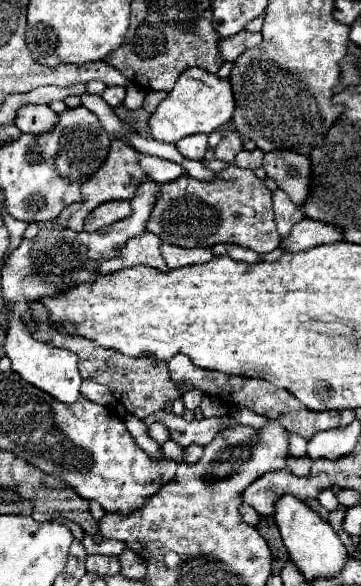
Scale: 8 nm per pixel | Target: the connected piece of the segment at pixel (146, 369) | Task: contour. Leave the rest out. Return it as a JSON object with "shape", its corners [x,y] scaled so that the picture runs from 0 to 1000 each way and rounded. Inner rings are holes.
{"shape":[[[105,514],[89,517],[78,544],[66,544],[66,548],[72,551],[100,548],[94,578],[111,578],[116,585],[133,585],[133,589],[150,589],[150,592],[172,592],[172,596],[205,599],[216,606],[216,630],[222,630],[227,647],[294,657],[310,667],[310,674],[349,695],[349,701],[366,705],[382,715],[404,715],[410,708],[454,698],[465,688],[488,684],[504,674],[504,667],[476,654],[460,619],[432,616],[421,609],[382,609],[382,613],[377,609],[343,609],[327,599],[266,592],[233,575],[205,575],[205,572],[166,568],[155,558],[139,555],[122,520],[111,520]]]}

